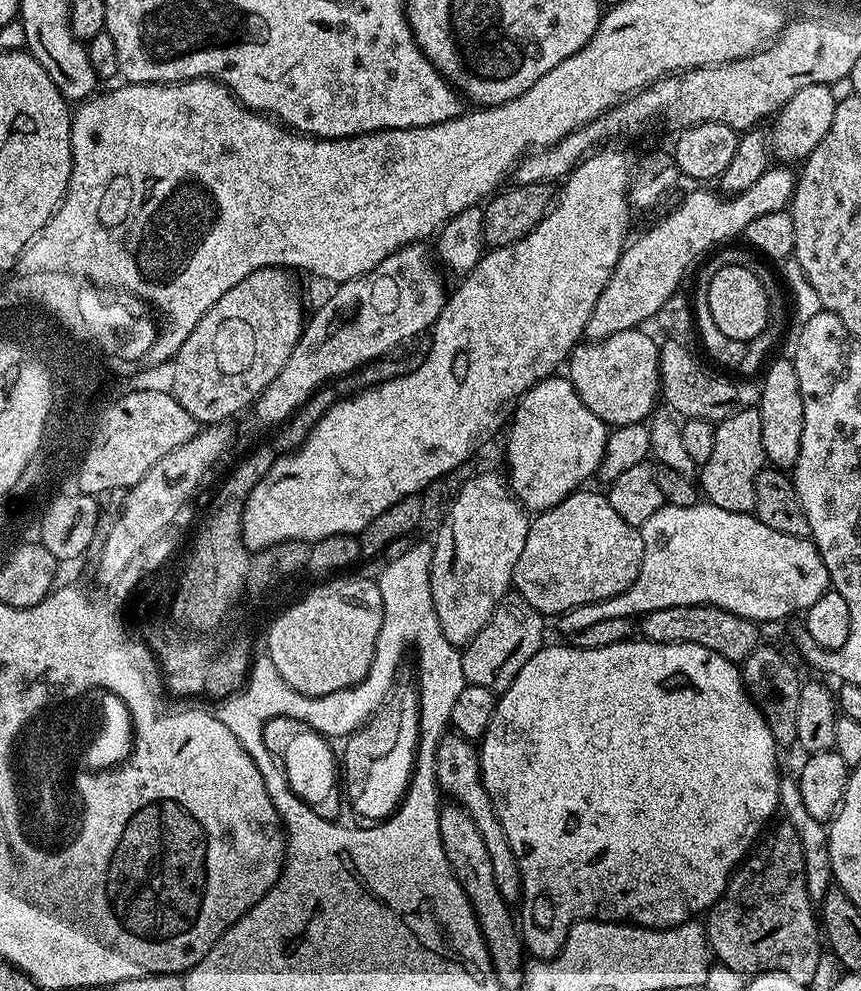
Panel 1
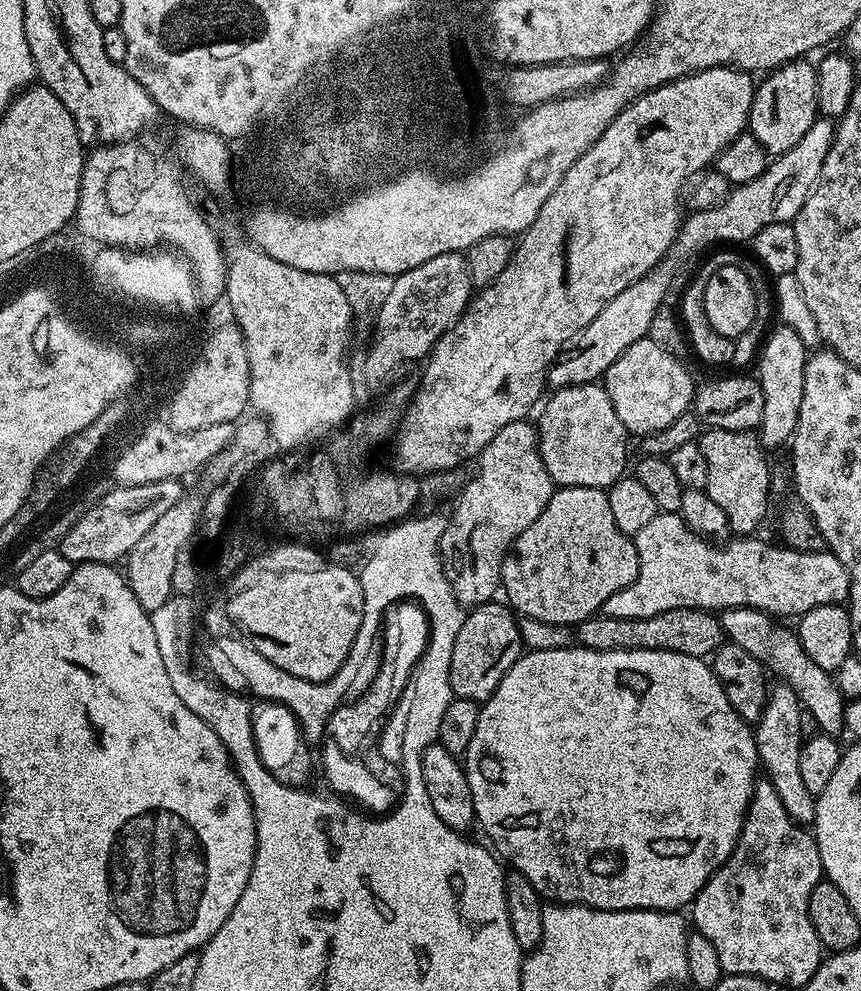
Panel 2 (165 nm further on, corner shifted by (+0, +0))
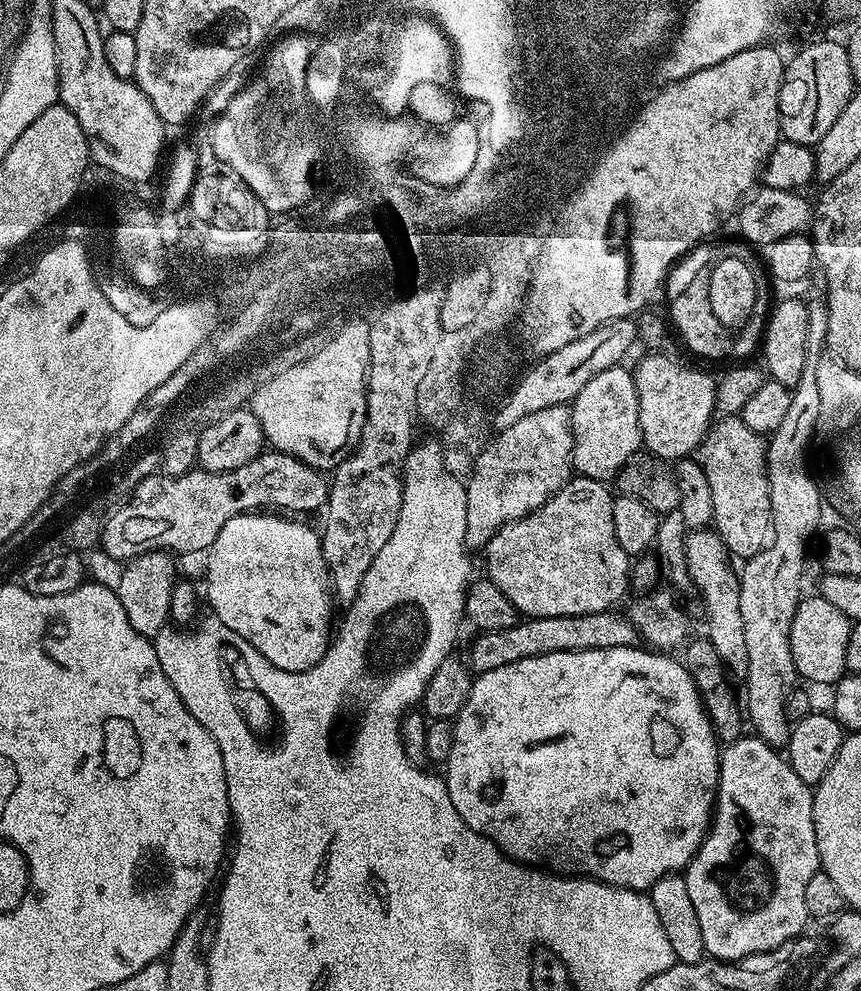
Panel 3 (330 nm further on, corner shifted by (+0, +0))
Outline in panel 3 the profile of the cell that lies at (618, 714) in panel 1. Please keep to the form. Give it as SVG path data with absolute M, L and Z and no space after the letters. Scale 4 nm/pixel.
M644 646L551 652L510 662L510 666L498 666L498 670L479 673L472 681L472 689L460 713L454 717L454 746L450 746L450 758L446 761L450 802L454 802L454 810L458 810L462 822L466 822L470 830L498 845L511 860L569 878L587 878L615 888L647 893L658 878L683 873L695 858L712 823L722 748L694 686L694 678L690 678L683 663L674 657Z

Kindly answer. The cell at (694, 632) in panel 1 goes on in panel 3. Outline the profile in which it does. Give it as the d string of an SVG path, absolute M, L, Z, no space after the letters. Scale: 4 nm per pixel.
M609 610L594 614L574 614L558 618L533 616L521 619L510 630L480 632L477 640L468 648L466 663L473 673L498 670L498 666L510 666L522 658L534 658L551 652L581 652L582 650L606 650L607 648L630 648L637 643L636 627L627 615Z

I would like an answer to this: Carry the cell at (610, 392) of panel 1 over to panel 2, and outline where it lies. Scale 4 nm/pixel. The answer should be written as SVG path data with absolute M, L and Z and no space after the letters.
M647 338L634 342L606 370L602 383L610 402L614 402L614 410L622 426L636 438L643 438L664 430L682 413L693 407L697 385L692 384L692 376L688 373L689 365L679 360L674 354L662 350L653 340Z

